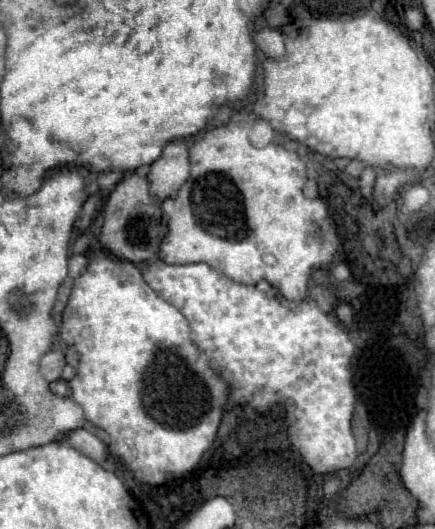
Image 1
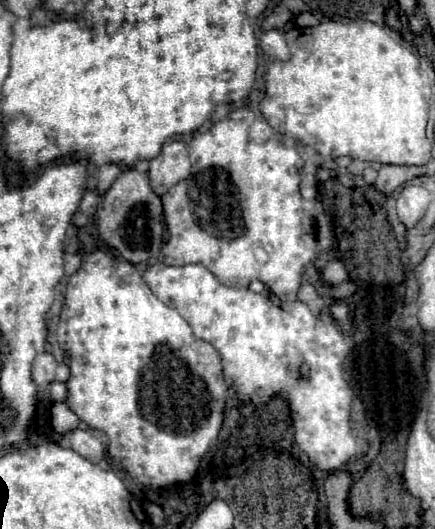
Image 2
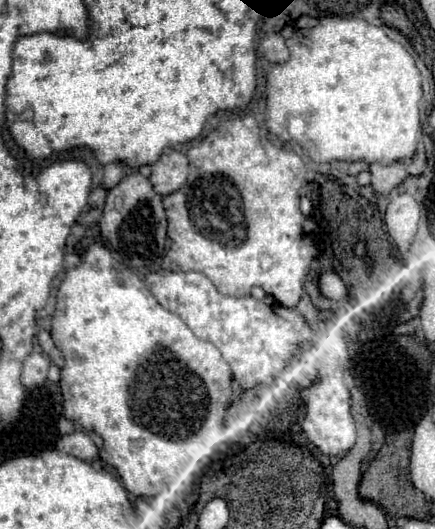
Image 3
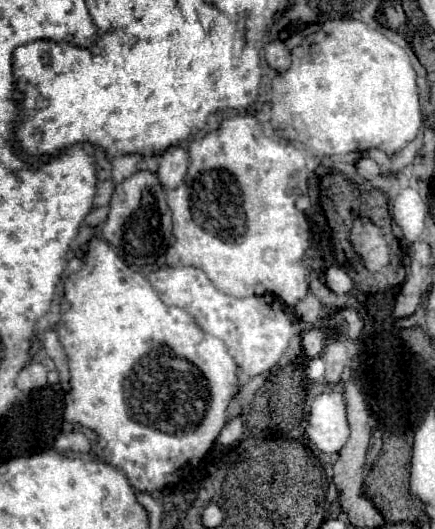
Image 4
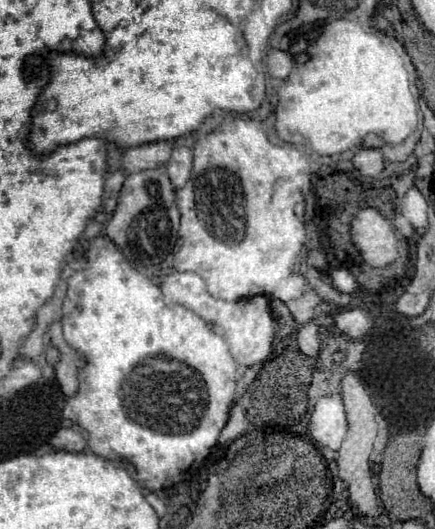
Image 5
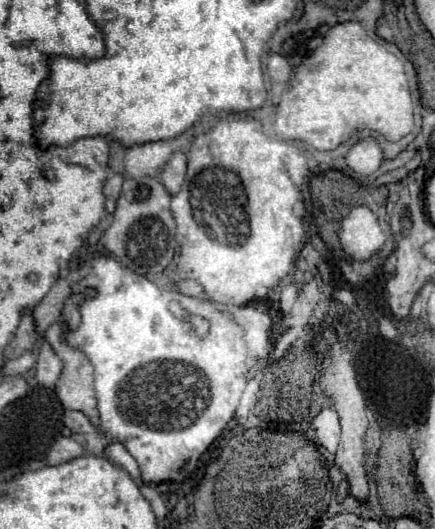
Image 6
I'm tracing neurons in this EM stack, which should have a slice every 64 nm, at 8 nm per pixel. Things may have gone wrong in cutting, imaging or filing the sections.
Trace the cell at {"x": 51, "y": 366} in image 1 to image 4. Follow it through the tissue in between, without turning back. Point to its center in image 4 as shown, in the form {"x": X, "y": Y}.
{"x": 35, "y": 376}

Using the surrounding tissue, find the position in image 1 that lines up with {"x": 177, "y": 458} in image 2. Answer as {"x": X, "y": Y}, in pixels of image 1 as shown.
{"x": 175, "y": 456}

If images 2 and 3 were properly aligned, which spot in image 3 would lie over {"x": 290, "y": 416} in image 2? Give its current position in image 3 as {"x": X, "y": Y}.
{"x": 294, "y": 411}

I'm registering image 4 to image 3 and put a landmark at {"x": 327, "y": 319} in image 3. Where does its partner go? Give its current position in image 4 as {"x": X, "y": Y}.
{"x": 332, "y": 311}

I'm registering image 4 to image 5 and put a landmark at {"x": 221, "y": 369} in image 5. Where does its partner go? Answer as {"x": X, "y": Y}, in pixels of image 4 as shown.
{"x": 226, "y": 369}

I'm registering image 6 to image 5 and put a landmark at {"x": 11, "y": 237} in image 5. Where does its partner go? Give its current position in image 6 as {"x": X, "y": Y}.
{"x": 9, "y": 245}

